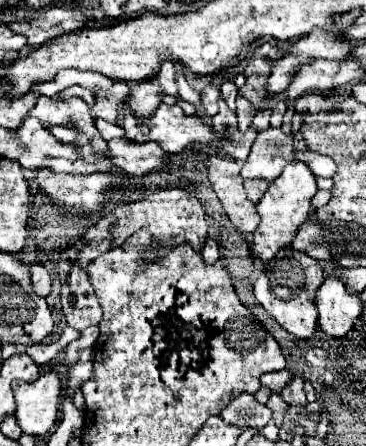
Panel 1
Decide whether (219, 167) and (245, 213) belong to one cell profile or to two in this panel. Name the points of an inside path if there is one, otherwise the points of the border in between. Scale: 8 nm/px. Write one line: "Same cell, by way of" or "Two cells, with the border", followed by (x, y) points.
Same cell, by way of (235, 209)

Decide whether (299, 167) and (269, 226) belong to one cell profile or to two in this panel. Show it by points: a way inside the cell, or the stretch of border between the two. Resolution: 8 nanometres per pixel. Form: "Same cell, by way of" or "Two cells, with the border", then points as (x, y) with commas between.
Same cell, by way of (270, 225)

